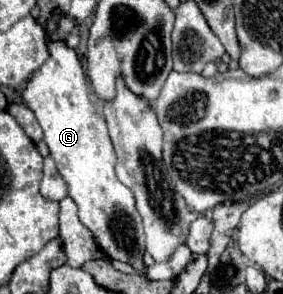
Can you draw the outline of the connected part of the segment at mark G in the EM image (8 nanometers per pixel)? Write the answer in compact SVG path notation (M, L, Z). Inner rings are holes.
M48 39L48 53L50 57L44 61L44 65L28 79L22 91L22 101L28 105L28 109L32 109L44 131L44 143L56 161L58 173L68 183L68 195L78 205L80 221L94 233L102 251L110 259L130 263L144 271L142 219L136 211L132 191L114 175L116 155L108 137L106 121L96 115L96 109L88 97L82 63L76 51L66 45L66 41Z

